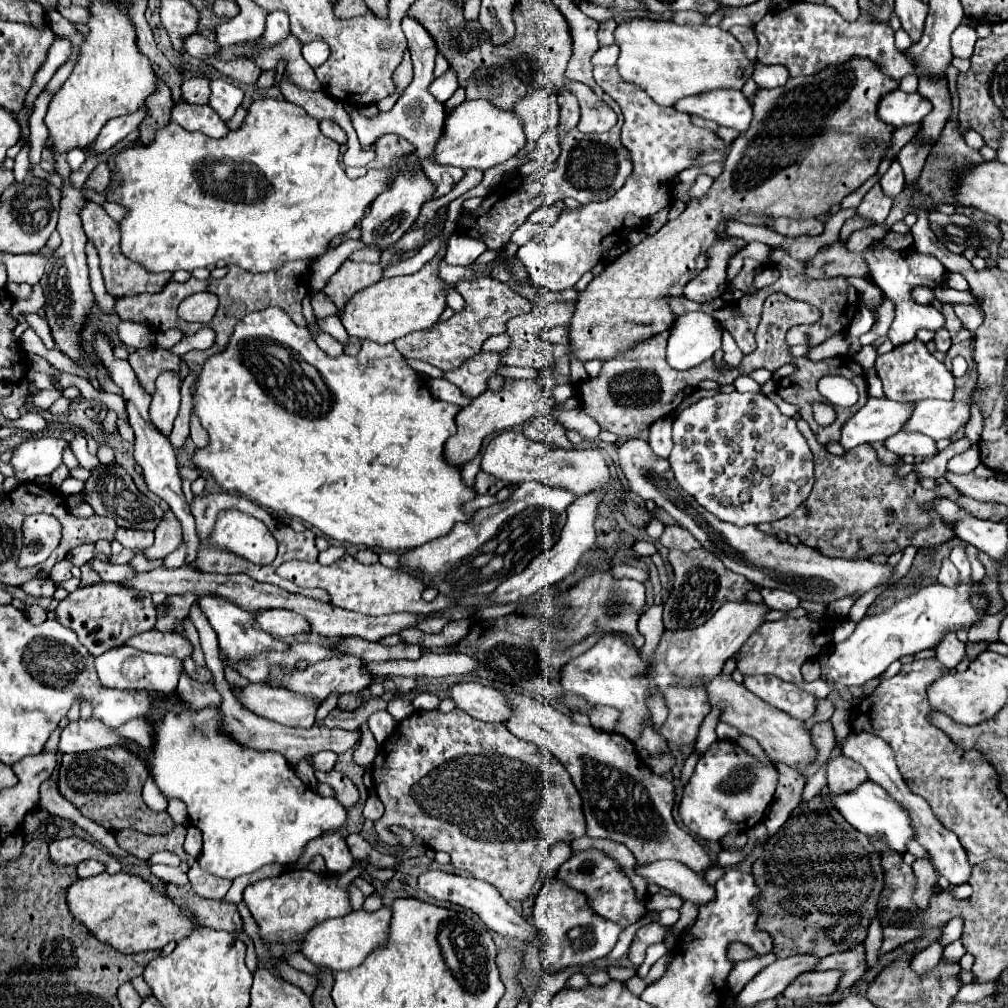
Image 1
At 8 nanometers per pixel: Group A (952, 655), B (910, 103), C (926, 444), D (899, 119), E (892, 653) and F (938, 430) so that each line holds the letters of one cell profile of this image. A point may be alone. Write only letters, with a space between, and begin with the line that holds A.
A
B D
C
E
F

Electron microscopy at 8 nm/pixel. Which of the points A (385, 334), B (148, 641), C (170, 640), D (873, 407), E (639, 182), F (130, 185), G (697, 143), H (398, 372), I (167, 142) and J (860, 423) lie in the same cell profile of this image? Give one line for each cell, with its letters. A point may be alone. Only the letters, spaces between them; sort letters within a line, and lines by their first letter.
A
B C
D J
E G
F I
H

